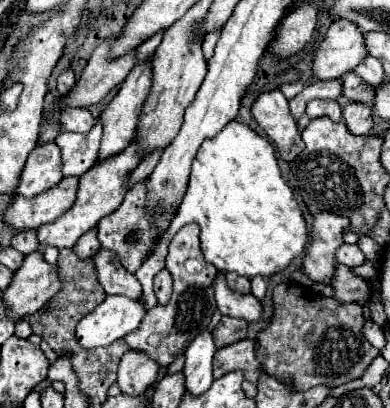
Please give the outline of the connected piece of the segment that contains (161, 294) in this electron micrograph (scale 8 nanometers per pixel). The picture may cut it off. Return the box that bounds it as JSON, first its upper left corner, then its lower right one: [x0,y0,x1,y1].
[154,270,172,304]

